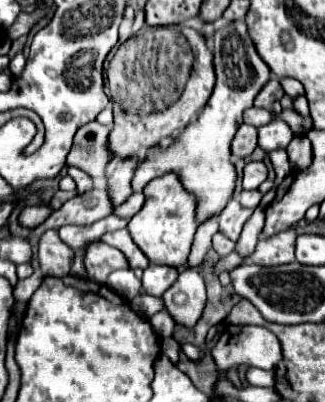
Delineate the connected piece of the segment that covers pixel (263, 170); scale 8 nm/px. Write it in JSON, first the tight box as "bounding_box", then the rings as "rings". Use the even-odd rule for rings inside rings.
{"bounding_box":[243,161,267,189],"rings":[[[251,161],[243,169],[243,189],[257,189],[267,179],[267,167],[263,161]]]}

